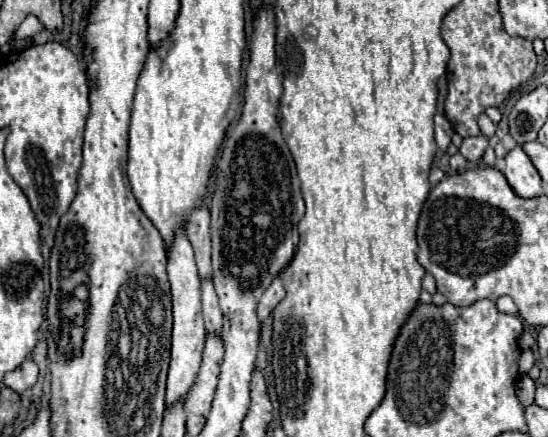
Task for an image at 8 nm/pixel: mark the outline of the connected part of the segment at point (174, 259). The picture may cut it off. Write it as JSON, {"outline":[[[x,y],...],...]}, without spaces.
{"outline":[[[184,230],[176,232],[176,238],[170,250],[166,250],[166,254],[168,254],[168,278],[172,284],[172,314],[174,314],[172,348],[170,348],[172,356],[170,356],[170,370],[168,370],[168,382],[166,382],[166,406],[170,408],[172,404],[186,400],[196,380],[196,374],[202,362],[206,330],[204,330],[204,320],[200,310],[200,278],[194,264],[194,252]]]}

